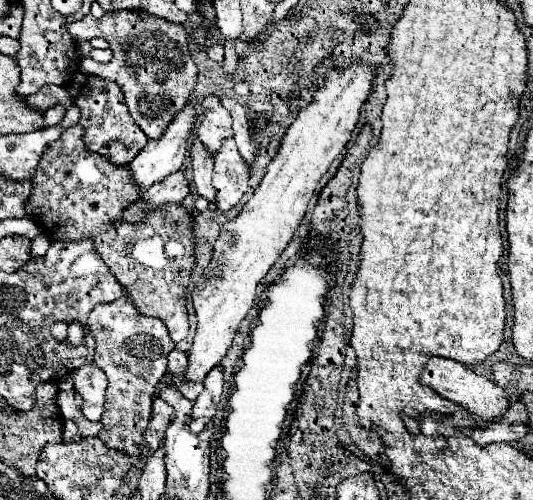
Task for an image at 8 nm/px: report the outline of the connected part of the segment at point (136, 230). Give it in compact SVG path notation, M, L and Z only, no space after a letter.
M72 126L42 154L26 212L52 240L92 238L94 248L116 280L128 288L140 312L160 318L170 338L180 342L188 334L186 286L194 266L192 218L182 204L172 204L152 212L140 224L118 224L122 210L138 200L138 188L132 184L126 166L114 166L86 150L82 134L82 126Z

